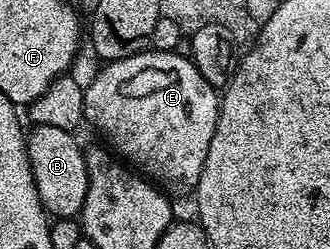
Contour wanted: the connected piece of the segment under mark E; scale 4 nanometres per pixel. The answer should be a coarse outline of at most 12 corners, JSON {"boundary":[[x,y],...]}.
{"boundary":[[190,57],[100,65],[84,123],[190,195],[221,101]]}

